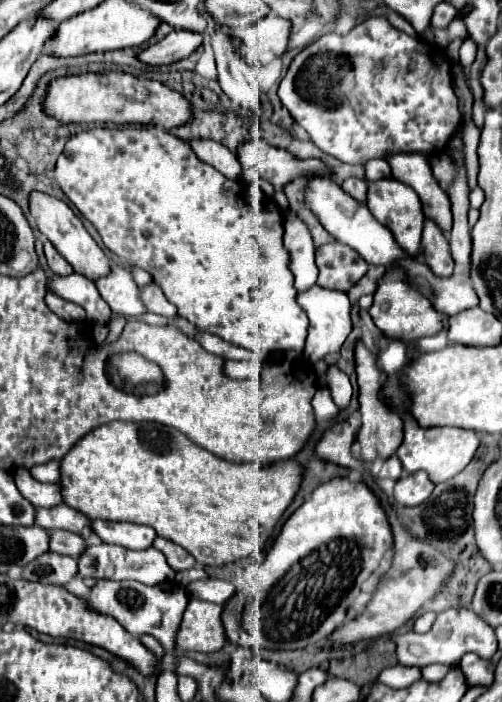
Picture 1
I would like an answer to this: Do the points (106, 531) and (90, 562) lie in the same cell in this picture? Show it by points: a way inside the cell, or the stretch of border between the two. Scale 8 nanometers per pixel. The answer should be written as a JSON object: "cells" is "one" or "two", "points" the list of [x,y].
{"cells":"two","points":[[98,541],[105,542],[106,544],[125,546],[130,550],[137,551],[145,550],[146,548],[151,548],[153,545]]}

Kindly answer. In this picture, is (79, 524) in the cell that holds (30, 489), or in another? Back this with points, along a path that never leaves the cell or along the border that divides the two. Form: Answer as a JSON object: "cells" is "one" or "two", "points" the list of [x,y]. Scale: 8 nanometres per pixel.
{"cells":"two","points":[[35,507],[51,508],[63,503]]}

